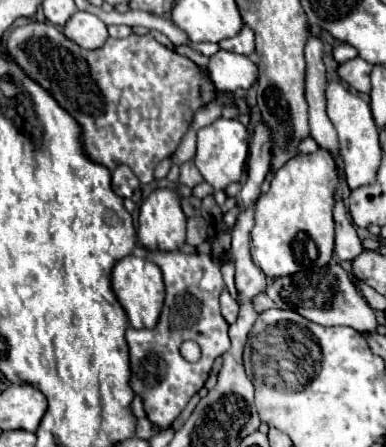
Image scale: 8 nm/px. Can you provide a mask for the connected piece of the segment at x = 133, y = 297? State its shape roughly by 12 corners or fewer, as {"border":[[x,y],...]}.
{"border":[[139,255],[111,275],[129,325],[155,327],[165,287],[161,269]]}

